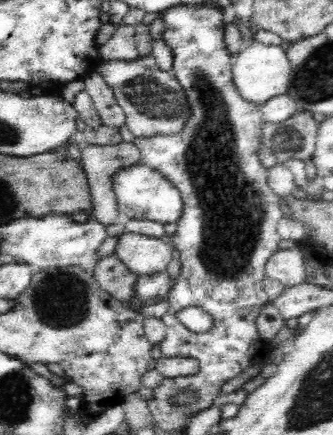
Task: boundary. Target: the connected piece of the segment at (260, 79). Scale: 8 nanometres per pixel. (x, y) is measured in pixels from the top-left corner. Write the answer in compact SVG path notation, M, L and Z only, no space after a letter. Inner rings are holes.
M254 40L232 59L231 73L236 90L246 102L263 105L278 95L287 94L291 75L291 64L280 45L263 45Z

